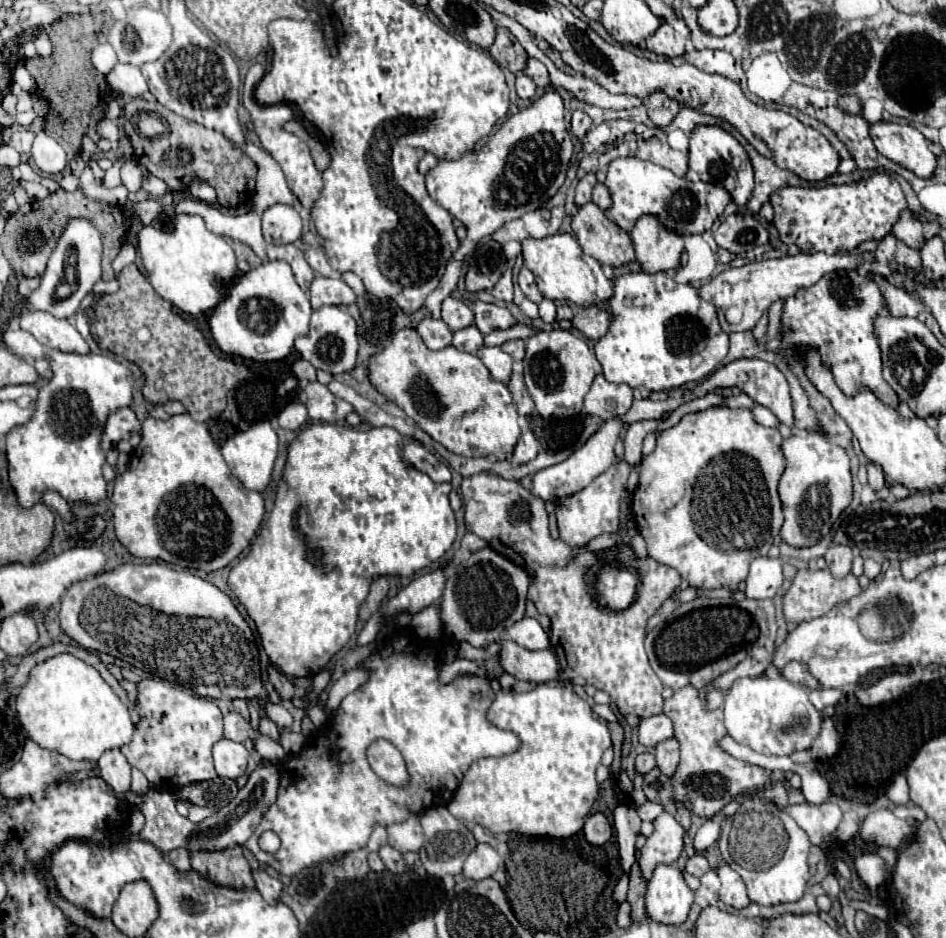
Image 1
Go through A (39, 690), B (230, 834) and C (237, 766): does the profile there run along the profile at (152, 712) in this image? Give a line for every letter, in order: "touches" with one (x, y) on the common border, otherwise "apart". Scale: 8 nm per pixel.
A: touches (131, 738)
B: touches (158, 787)
C: touches (212, 756)

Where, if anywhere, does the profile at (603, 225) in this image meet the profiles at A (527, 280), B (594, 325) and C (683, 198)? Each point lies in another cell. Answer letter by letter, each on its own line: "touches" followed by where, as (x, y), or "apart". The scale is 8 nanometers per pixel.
A: apart
B: apart
C: touches (615, 222)

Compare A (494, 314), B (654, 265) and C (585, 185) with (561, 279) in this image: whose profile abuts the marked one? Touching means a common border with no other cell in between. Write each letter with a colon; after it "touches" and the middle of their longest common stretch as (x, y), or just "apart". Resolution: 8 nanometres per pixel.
A: apart
B: apart
C: apart

